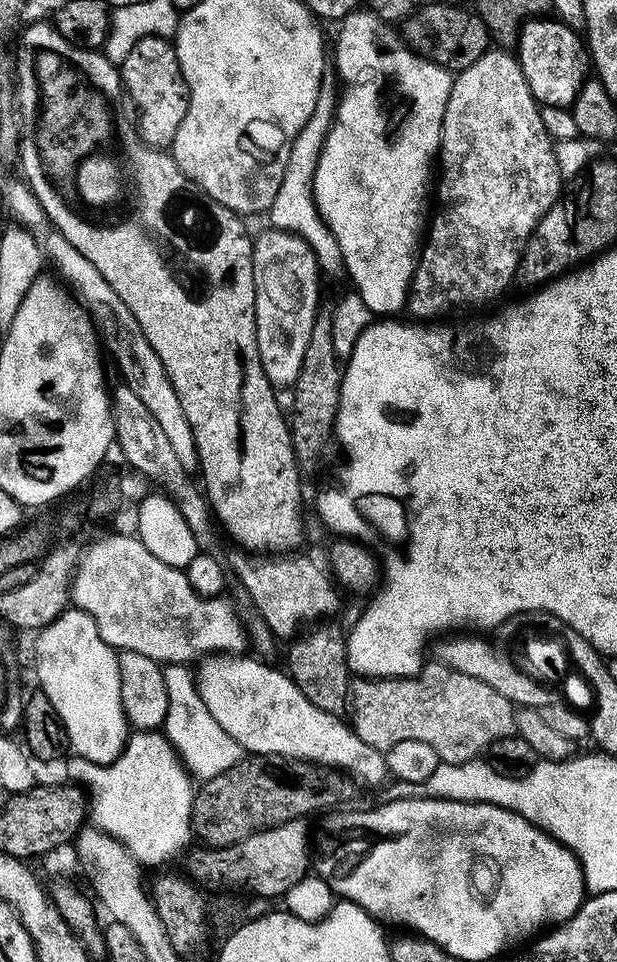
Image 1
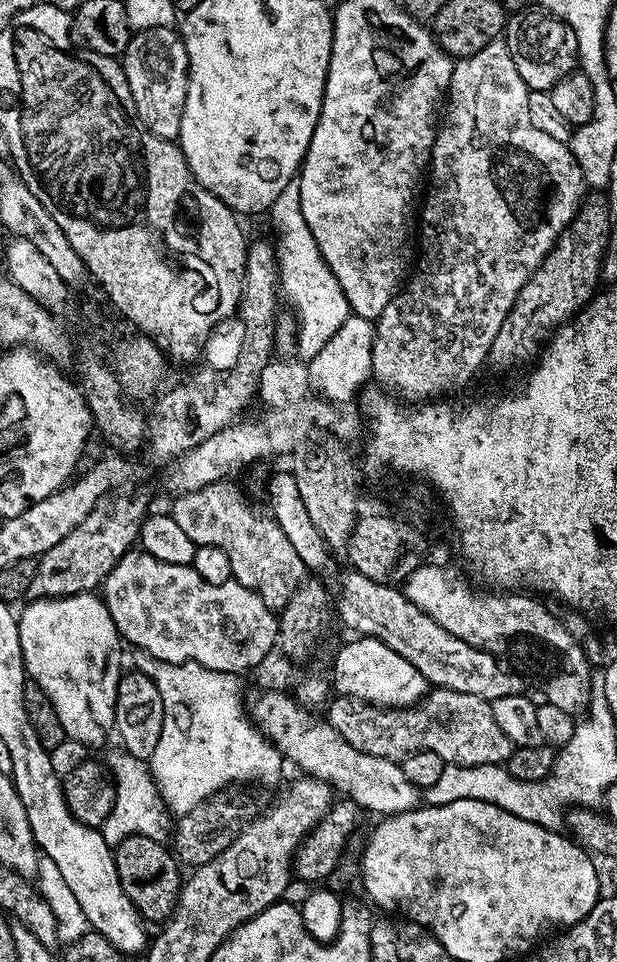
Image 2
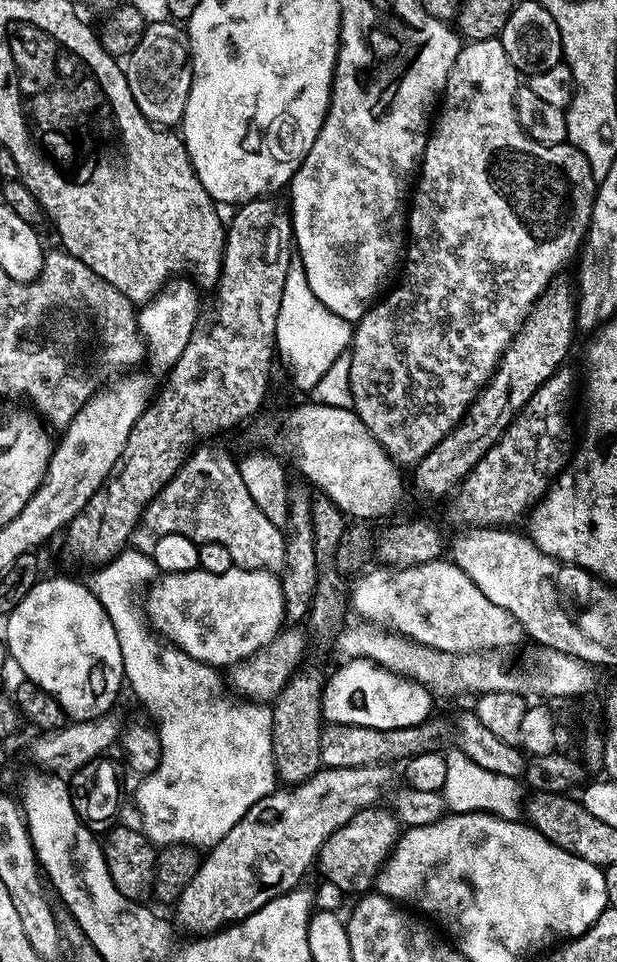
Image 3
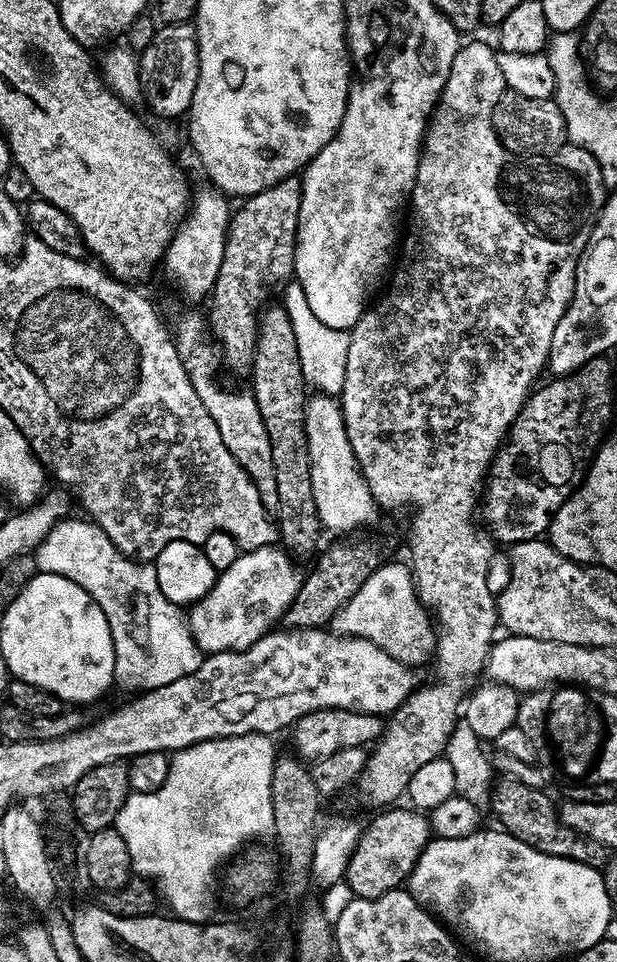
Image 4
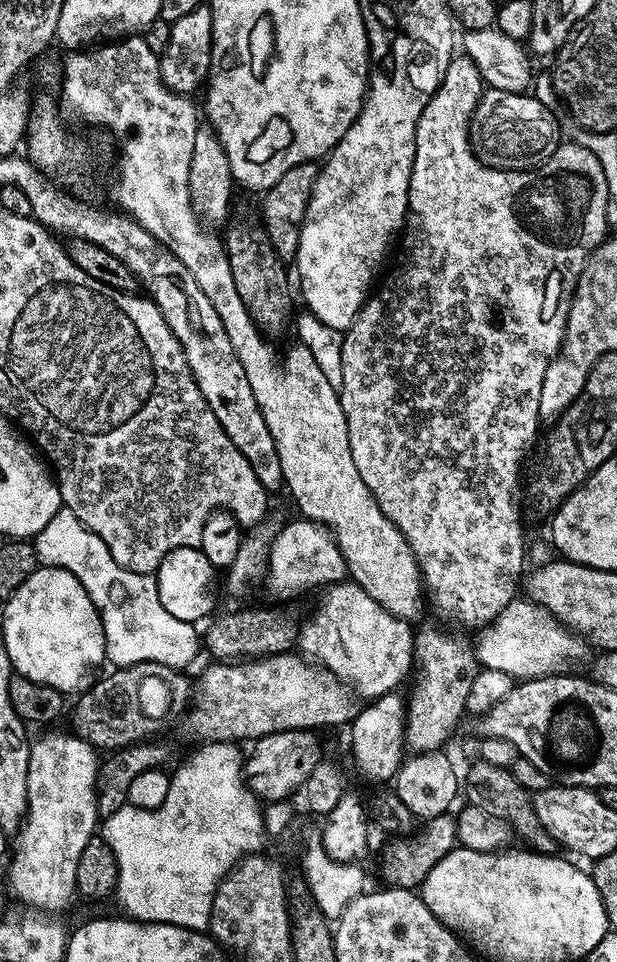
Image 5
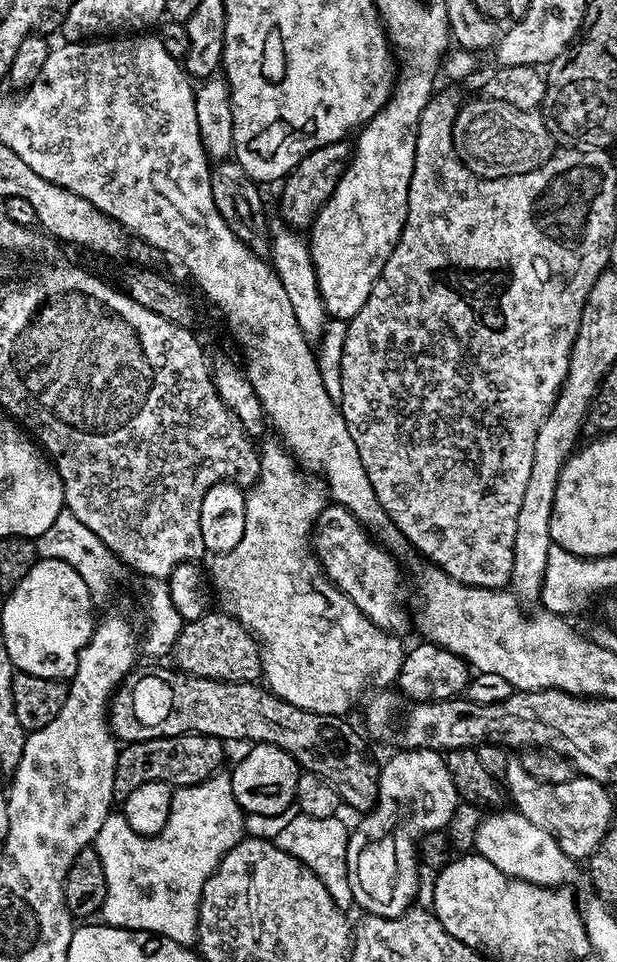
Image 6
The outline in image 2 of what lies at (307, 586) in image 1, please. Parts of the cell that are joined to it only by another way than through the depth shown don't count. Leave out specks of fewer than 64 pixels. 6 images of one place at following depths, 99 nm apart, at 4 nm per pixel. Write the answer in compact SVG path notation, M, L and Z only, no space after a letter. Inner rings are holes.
M231 479L203 486L193 493L182 493L172 500L170 515L196 545L218 546L230 558L232 579L254 590L273 612L283 610L294 590L309 575L308 567L298 558L294 545L276 525L271 515L256 512L244 492Z

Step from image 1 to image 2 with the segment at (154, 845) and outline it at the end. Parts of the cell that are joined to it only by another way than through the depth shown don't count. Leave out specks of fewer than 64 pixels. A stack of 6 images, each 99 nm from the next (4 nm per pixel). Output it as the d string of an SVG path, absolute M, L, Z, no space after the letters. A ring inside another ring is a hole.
M117 753L110 762L108 761L108 768L115 786L115 802L110 818L100 827L104 841L113 848L128 836L165 841L165 837L167 835L169 837L172 832L172 821L170 822L172 816L157 790L156 781L151 777L149 765L128 753Z

